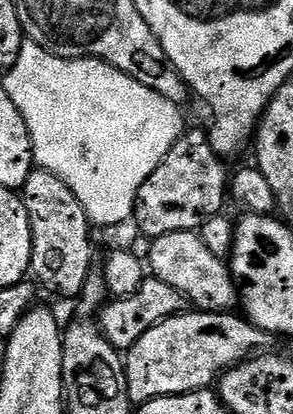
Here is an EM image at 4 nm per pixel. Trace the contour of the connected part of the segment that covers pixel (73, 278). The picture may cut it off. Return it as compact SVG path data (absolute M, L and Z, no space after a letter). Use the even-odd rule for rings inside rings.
M41 168L30 171L20 193L26 202L32 224L30 274L41 289L43 286L62 298L77 299L92 273L90 265L94 262L94 242L90 239L92 223L88 220L80 200L76 200L72 188L68 188L68 184L60 180L60 176L52 176L52 172Z

